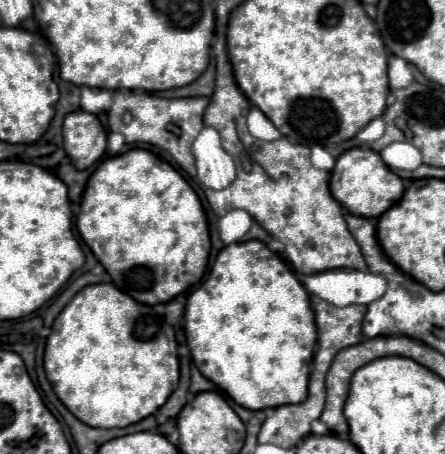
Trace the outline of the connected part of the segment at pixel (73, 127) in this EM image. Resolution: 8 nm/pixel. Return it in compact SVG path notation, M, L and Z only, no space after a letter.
M74 111L66 115L64 127L64 151L76 165L76 169L88 169L98 163L106 151L106 131L96 115L86 111Z

